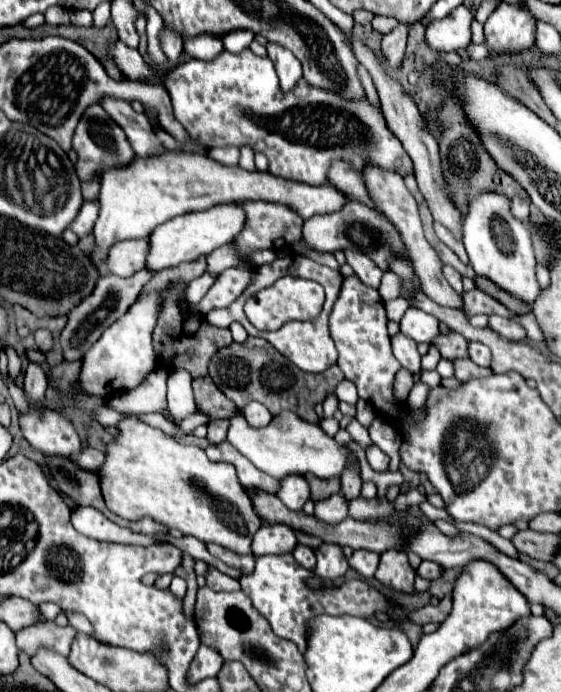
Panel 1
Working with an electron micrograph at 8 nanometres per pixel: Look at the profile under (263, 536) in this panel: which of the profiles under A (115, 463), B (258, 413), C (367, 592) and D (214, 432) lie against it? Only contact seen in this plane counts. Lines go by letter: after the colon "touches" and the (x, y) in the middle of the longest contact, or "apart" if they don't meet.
A: touches (253, 537)
B: apart
C: touches (273, 554)
D: apart

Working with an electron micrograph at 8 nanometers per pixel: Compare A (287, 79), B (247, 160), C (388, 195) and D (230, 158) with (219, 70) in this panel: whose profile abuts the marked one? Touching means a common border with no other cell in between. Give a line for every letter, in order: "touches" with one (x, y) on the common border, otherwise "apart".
A: touches (278, 78)
B: touches (249, 146)
C: touches (382, 167)
D: touches (224, 146)

